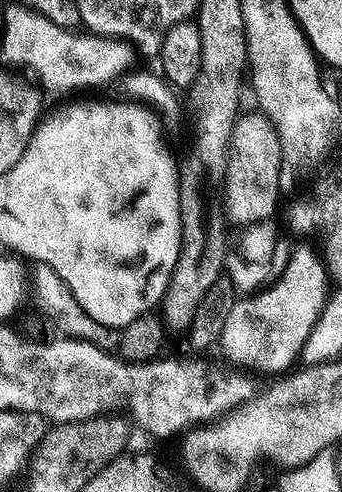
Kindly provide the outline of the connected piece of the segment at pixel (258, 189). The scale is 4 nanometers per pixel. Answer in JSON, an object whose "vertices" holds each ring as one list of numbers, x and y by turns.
{"vertices":[[260,111,242,112,233,124,233,134,229,140,229,166,225,176,225,211,234,226,248,227,257,221,268,221,277,209,277,172,281,170,281,139,277,126]]}

